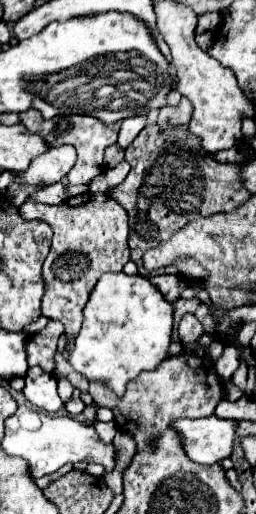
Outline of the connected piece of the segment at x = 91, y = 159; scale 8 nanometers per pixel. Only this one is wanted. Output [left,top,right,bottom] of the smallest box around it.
[20,110,120,184]

